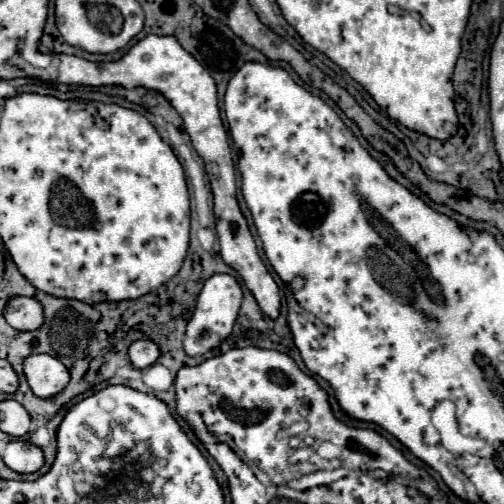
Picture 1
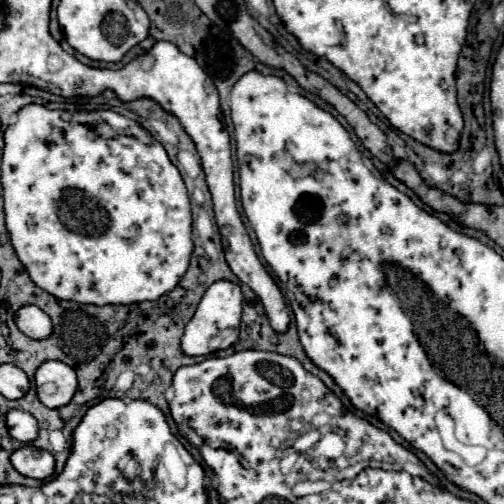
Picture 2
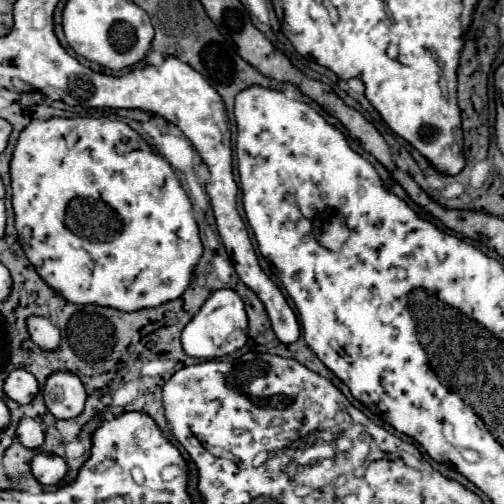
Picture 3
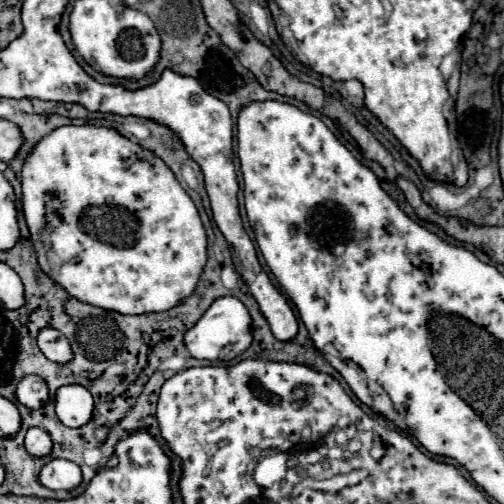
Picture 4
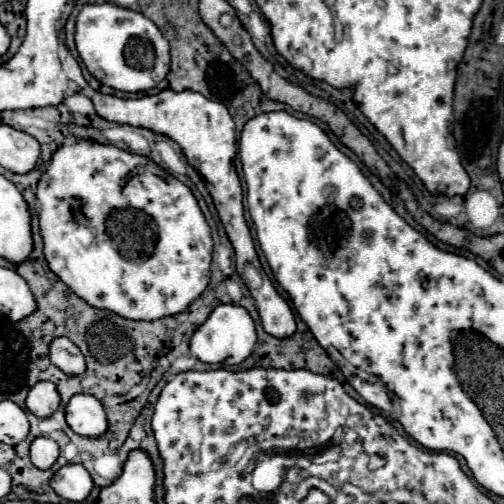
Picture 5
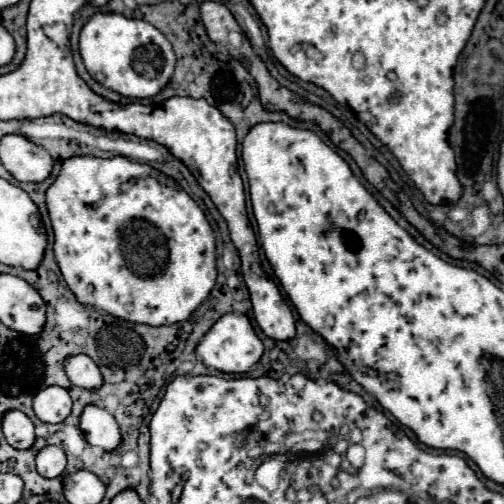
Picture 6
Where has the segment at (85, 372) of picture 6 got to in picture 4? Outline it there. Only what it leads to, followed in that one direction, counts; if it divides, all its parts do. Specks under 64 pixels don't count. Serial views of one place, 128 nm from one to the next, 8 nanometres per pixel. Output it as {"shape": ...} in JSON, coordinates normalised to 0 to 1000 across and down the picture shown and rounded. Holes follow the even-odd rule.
{"shape":[[[107,651],[79,655],[79,663],[75,663],[75,690],[83,694],[83,702],[95,714],[103,714],[111,722],[131,722],[131,718],[139,718],[147,710],[147,698],[139,690],[135,671],[123,659],[107,655]]]}

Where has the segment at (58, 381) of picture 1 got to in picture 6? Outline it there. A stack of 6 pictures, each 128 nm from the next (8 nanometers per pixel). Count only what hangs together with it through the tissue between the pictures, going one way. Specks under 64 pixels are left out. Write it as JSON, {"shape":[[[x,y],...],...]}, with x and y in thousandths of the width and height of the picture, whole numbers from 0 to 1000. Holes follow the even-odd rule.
{"shape":[[[175,806],[159,829],[159,853],[171,861],[171,873],[183,885],[202,889],[206,897],[226,897],[238,885],[238,849],[218,817],[194,806]]]}

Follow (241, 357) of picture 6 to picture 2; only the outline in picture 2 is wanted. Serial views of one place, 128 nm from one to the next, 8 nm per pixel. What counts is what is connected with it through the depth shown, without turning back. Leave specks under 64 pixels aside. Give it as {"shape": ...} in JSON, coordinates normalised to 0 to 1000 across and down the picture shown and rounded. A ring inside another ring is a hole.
{"shape":[[[437,556],[413,567],[401,587],[381,635],[369,643],[361,667],[361,694],[369,706],[409,706],[433,694],[456,690],[476,663],[476,627],[480,627],[480,575],[472,563]]]}

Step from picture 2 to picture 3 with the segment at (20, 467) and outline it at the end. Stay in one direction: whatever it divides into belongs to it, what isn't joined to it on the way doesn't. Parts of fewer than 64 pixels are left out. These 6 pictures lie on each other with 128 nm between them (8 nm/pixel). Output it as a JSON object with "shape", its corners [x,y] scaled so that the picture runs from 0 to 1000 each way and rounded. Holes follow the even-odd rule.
{"shape":[[[71,901],[63,913],[63,940],[87,964],[107,964],[135,940],[135,921],[111,901]]]}

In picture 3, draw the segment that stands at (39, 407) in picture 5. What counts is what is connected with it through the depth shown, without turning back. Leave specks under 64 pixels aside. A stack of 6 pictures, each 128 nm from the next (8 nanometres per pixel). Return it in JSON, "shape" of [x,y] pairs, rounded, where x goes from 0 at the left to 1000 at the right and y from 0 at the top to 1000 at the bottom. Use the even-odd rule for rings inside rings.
{"shape":[[[36,730],[32,738],[20,738],[20,746],[12,750],[8,778],[16,790],[32,794],[36,802],[60,802],[67,786],[79,778],[79,762],[71,746]]]}

